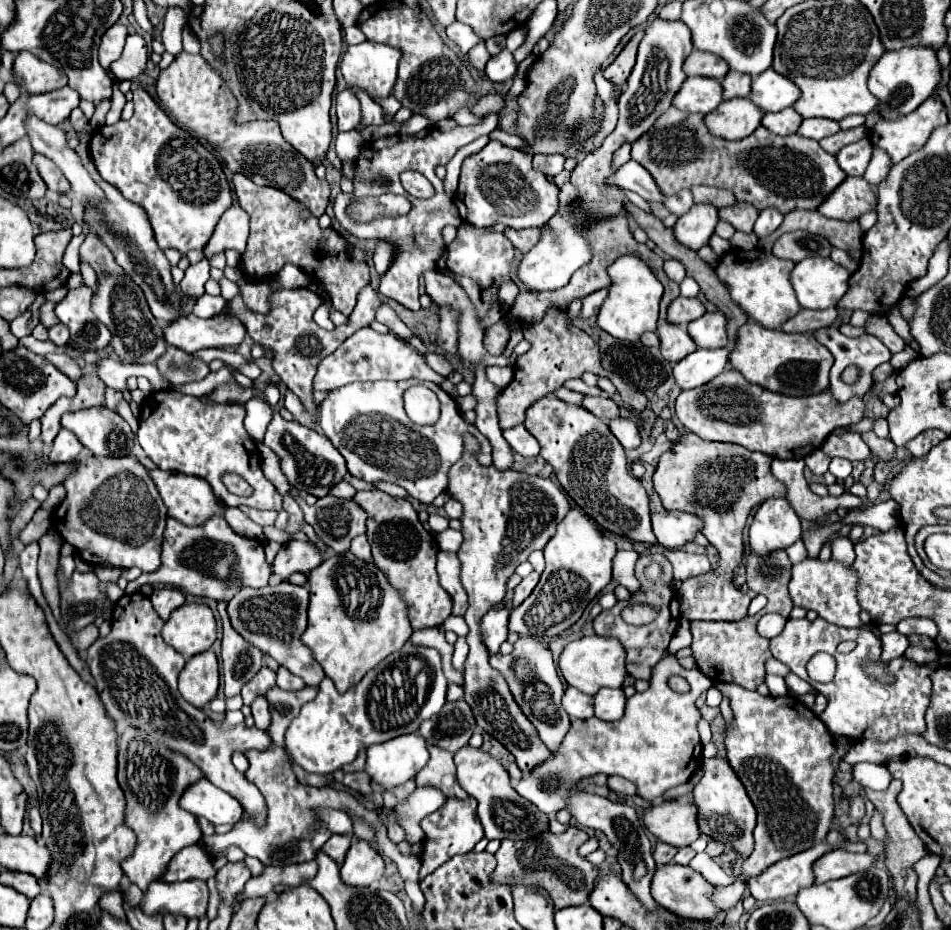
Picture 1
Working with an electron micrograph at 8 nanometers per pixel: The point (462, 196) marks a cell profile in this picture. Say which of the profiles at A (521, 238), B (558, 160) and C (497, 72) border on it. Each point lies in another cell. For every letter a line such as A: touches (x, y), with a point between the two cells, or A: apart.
A: touches (523, 228)
B: touches (536, 169)
C: apart

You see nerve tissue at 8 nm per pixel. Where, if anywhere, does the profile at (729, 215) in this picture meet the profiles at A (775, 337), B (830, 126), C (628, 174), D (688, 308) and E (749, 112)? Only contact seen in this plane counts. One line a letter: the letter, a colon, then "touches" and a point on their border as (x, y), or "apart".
A: apart
B: apart
C: apart
D: apart
E: apart

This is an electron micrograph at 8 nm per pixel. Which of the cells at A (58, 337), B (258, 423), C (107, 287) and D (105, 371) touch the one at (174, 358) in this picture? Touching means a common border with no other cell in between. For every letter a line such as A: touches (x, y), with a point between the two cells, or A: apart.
A: apart
B: apart
C: touches (162, 354)
D: touches (161, 373)

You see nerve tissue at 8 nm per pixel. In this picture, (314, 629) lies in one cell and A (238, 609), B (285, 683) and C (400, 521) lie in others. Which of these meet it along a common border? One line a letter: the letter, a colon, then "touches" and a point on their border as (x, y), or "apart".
A: touches (304, 631)
B: apart
C: touches (396, 589)

